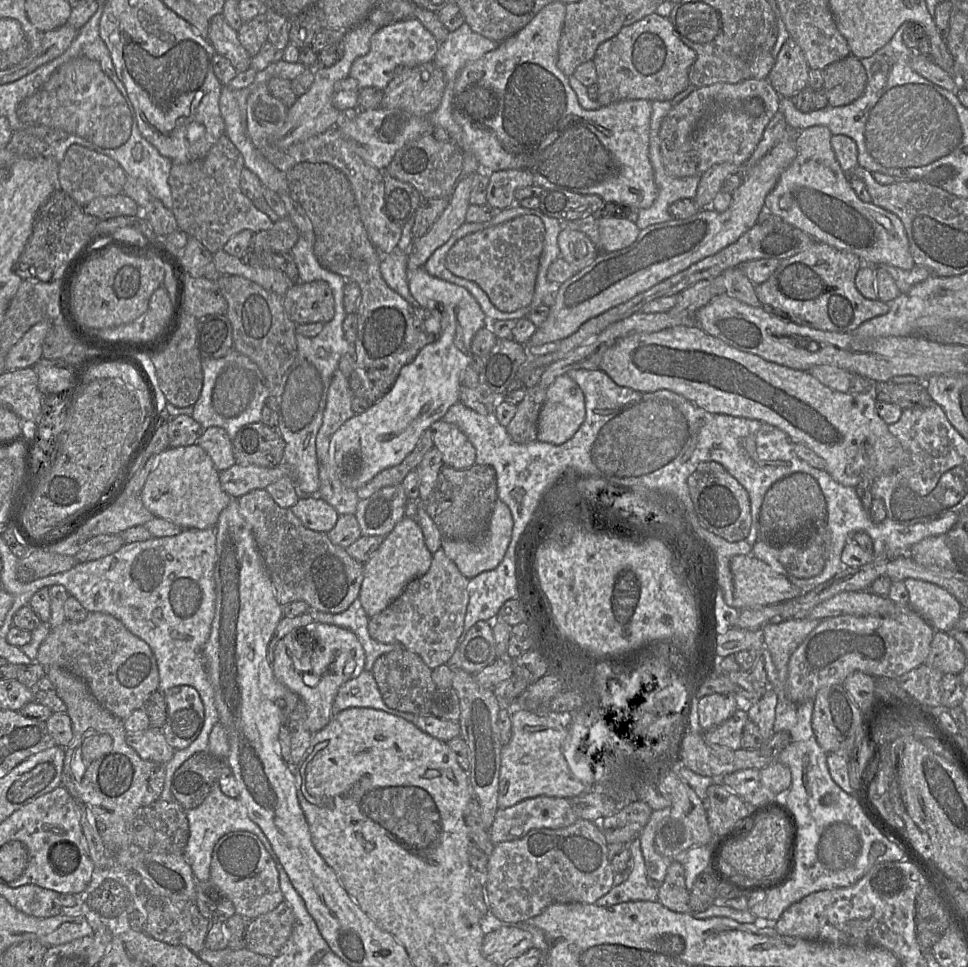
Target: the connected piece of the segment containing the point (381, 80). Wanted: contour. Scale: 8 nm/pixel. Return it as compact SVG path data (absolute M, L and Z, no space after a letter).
M411 17L390 23L372 36L369 52L354 60L349 76L358 82L360 89L373 87L384 90L403 67L433 62L439 44L416 18Z

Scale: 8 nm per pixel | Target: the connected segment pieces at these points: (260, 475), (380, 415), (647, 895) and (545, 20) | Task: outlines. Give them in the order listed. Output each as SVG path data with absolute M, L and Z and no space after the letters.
M236 463L219 472L221 487L232 499L238 499L252 490L265 489L283 477L292 477L295 481L292 469L285 463L271 468Z
M420 267L420 268L417 268L413 271L408 272L408 286L409 286L410 292L411 292L412 296L414 297L414 299L423 308L426 308L427 310L434 310L435 308L438 308L441 311L441 315L442 315L441 330L442 330L442 332L441 332L439 338L435 342L427 344L426 346L424 346L419 351L419 353L417 354L417 356L415 357L415 359L411 363L402 367L395 384L393 385L391 390L385 396L383 396L378 402L373 403L371 405L371 407L366 412L364 412L362 414L355 414L353 417L351 417L349 420L347 420L333 435L331 442L330 442L330 448L329 448L330 463L334 467L340 481L342 482L342 484L344 486L346 486L347 488L350 488L350 489L355 490L355 491L357 489L361 488L362 486L364 486L365 484L367 484L368 482L370 482L381 471L383 471L387 468L399 465L406 458L406 456L414 450L415 446L417 445L417 443L418 443L419 439L421 438L422 434L424 433L424 431L426 431L427 429L430 429L430 426L434 422L442 419L442 417L446 414L448 409L452 405L454 405L456 402L459 401L460 378L461 378L461 375L464 372L464 370L467 368L467 366L469 366L470 360L471 360L472 355L473 355L473 353L471 351L472 339L473 339L475 333L479 329L481 329L485 325L490 324L490 322L486 318L486 316L485 316L484 312L482 311L478 302L470 294L470 292L466 288L459 286L459 285L456 285L456 284L452 284L452 283L445 281L445 280L441 280L441 279L436 278L434 276L431 276L430 274L428 274L426 272L426 270L423 267Z
M639 838L629 843L631 855L631 872L628 878L599 898L597 906L612 906L629 901L658 901L659 889L648 884L648 875L641 850Z
M561 1L552 2L543 7L535 17L519 32L499 43L499 46L486 53L480 59L467 63L460 71L454 86L452 99L452 115L461 127L460 146L464 152L472 153L480 168L485 172L518 169L533 174L534 184L545 189L564 189L579 194L596 194L606 203L614 202L635 206L639 209L649 208L654 203L658 190L654 180L654 171L649 158L650 121L652 102L646 99L622 100L595 110L584 109L566 76L557 66L559 40L566 16L566 4Z

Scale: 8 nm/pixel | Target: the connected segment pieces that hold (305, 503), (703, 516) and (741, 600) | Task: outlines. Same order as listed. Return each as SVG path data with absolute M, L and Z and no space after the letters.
M320 497L299 498L291 511L306 528L328 533L337 523L339 514Z
M715 461L700 463L688 477L688 487L698 520L706 529L729 542L747 538L752 524L750 497L723 465Z
M739 554L730 560L734 582L735 608L746 609L782 603L803 591L785 576L751 554Z

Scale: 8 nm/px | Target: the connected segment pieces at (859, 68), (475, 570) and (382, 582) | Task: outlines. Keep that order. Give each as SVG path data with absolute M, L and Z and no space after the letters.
M854 55L828 65L823 70L828 105L848 105L862 96L867 85L867 74L859 58Z
M497 499L487 528L483 535L473 540L442 539L441 548L446 556L452 560L461 574L471 579L481 572L495 569L502 561L511 540L513 517L509 507Z
M403 517L364 564L359 599L367 616L373 617L381 613L401 595L410 581L426 574L431 566L432 556L425 545L418 522Z

